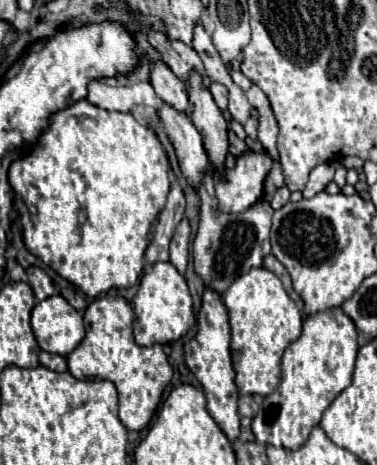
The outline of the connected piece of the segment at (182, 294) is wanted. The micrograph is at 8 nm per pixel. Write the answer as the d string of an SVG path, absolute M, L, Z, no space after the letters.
M154 263L140 281L138 293L134 297L134 339L138 345L150 347L154 343L166 345L192 329L194 313L192 313L192 297L184 277L170 263Z

